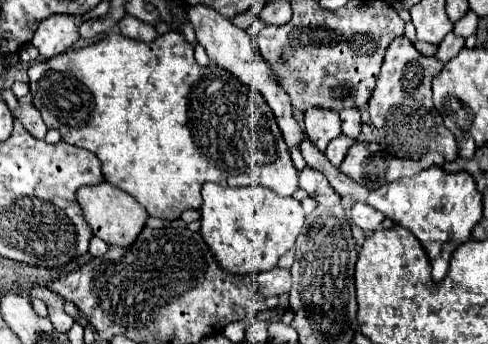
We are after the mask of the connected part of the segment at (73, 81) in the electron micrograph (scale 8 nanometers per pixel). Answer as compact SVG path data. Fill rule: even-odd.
M180 32L162 34L162 36L158 36L158 44L144 44L144 46L124 44L124 38L112 38L112 34L108 34L100 42L84 46L80 50L64 52L64 54L48 58L44 62L32 62L28 68L28 76L32 82L32 88L30 88L32 104L40 110L46 126L56 128L62 134L62 140L94 152L98 156L98 160L102 162L104 180L110 182L112 186L128 192L130 196L134 196L146 208L146 212L150 212L150 216L174 220L174 218L180 218L180 214L184 210L198 210L200 188L204 182L216 182L220 186L250 186L250 184L260 186L262 184L264 188L270 188L280 196L292 196L300 188L298 170L292 164L288 146L282 138L282 132L274 120L272 110L268 108L266 100L262 98L262 94L254 92L254 88L246 88L246 84L242 84L238 78L230 76L230 72L226 72L222 68L198 66L196 58L194 58L194 48L190 44L186 44L186 40L182 42Z

